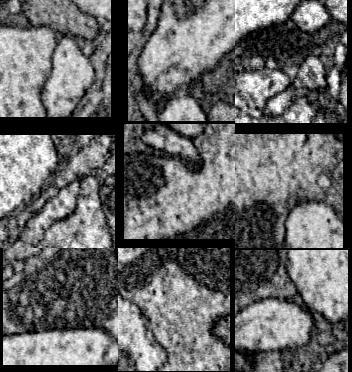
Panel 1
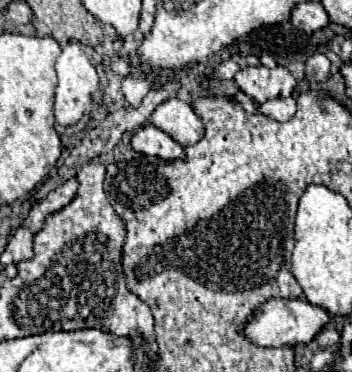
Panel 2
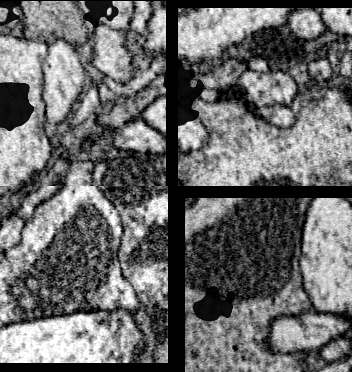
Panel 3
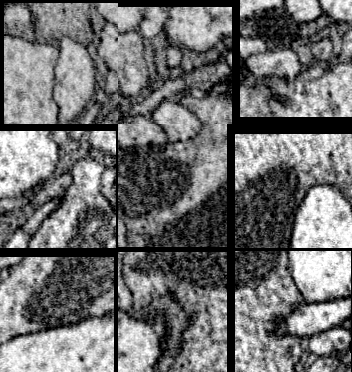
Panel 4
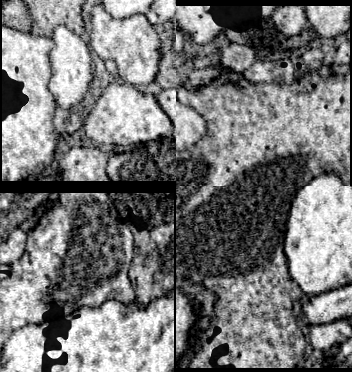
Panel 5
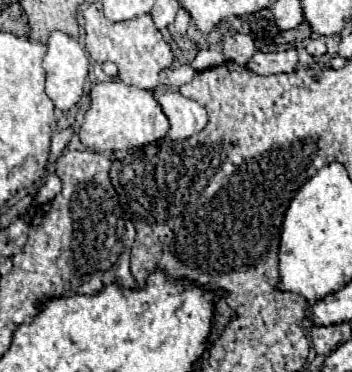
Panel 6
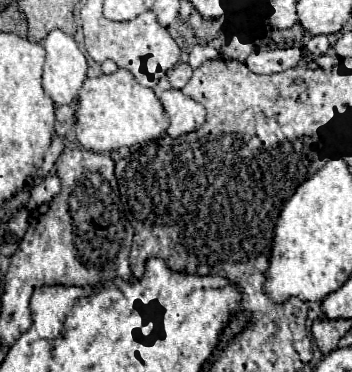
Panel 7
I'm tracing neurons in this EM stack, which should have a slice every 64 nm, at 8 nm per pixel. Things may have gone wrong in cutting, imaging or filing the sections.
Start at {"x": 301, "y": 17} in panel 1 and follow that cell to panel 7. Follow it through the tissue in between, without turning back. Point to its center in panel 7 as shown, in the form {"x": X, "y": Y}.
{"x": 283, "y": 9}

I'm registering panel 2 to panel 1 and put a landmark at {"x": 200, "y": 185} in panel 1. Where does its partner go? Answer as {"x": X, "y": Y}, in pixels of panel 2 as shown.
{"x": 194, "y": 194}

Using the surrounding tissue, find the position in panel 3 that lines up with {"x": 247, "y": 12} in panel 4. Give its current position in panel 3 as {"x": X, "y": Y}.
{"x": 244, "y": 28}

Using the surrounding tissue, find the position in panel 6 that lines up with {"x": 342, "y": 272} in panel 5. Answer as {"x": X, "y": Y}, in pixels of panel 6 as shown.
{"x": 342, "y": 276}

